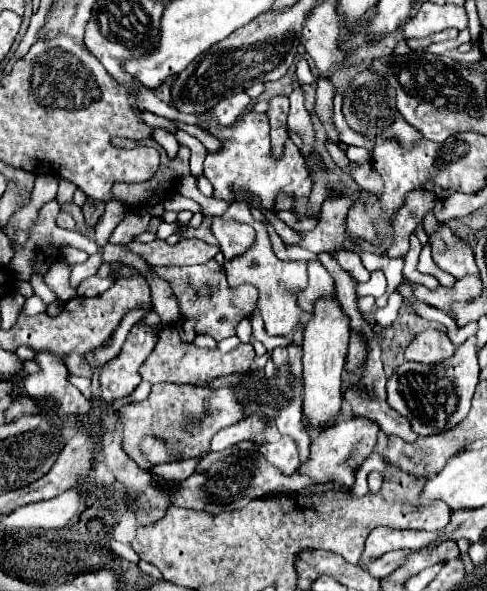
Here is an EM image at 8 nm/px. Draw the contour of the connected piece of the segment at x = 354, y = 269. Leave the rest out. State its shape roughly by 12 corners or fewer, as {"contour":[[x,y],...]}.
{"contour":[[334,250],[332,258],[356,280],[368,282],[370,272],[360,256]]}

